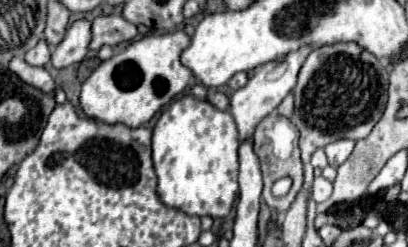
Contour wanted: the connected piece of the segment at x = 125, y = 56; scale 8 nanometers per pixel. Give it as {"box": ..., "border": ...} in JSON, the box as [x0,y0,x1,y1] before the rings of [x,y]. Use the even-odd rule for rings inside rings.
{"box":[80,30,192,128],"border":[[[184,30],[150,34],[130,42],[110,60],[100,62],[100,66],[82,84],[80,106],[86,116],[108,124],[122,122],[132,128],[146,124],[162,106],[168,106],[190,84],[192,72],[180,64],[180,50],[184,50],[188,42],[190,38]]]}

